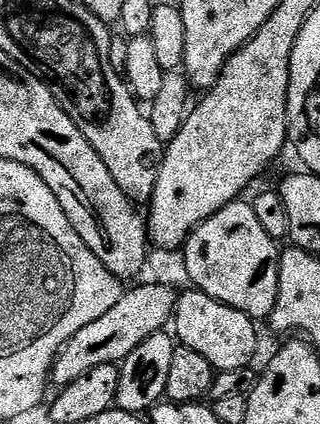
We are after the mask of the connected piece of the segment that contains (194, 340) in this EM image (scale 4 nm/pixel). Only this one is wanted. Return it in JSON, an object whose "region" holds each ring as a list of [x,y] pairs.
{"region":[[[188,288],[185,294],[181,293],[176,300],[176,312],[174,315],[175,337],[179,345],[186,348],[194,348],[194,352],[199,352],[201,356],[206,356],[210,364],[217,372],[221,370],[247,370],[253,365],[252,357],[256,354],[256,326],[253,319],[246,317],[238,308],[230,308],[210,296],[206,296],[202,291],[195,288]]]}

